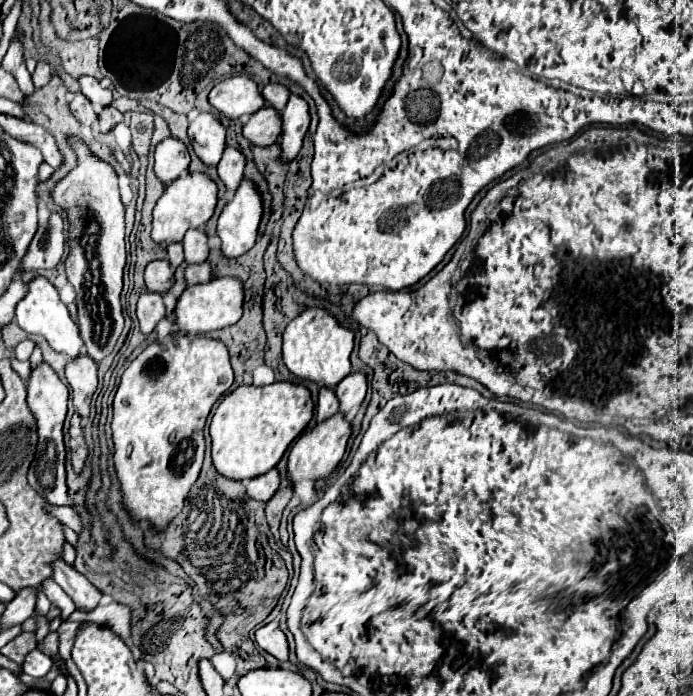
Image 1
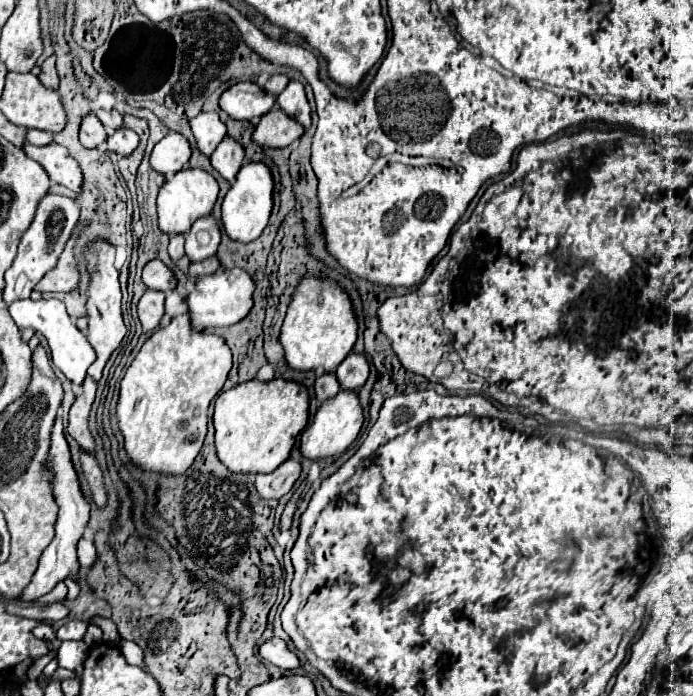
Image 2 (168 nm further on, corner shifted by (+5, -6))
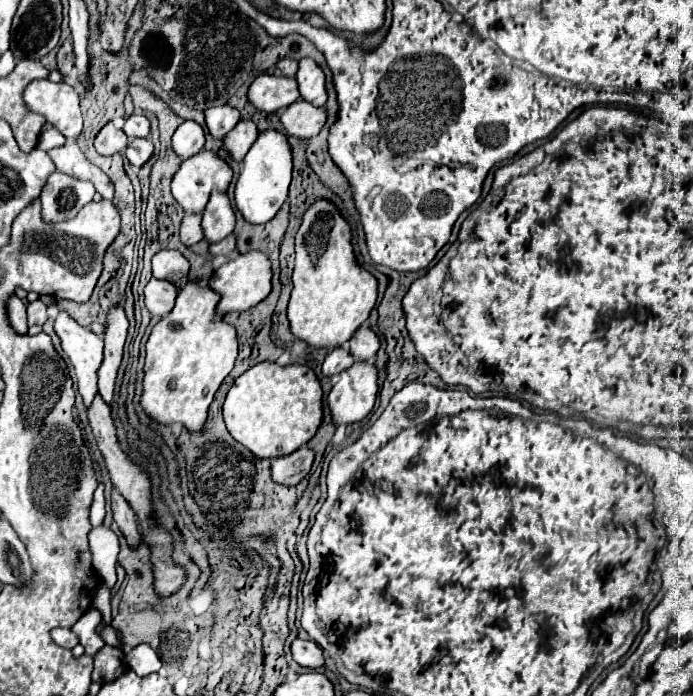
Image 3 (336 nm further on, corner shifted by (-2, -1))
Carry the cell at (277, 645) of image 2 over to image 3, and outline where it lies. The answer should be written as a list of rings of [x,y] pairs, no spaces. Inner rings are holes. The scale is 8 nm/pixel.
[[[296,639],[292,643],[292,657],[294,657],[294,661],[298,665],[308,667],[308,669],[320,669],[320,667],[324,667],[322,649],[320,649],[320,645],[316,645],[312,641]]]

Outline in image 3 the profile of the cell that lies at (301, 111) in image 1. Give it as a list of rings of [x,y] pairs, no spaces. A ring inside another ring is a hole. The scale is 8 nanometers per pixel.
[[[310,57],[300,59],[300,69],[296,73],[296,79],[298,79],[302,99],[310,101],[316,107],[322,107],[328,101],[326,77],[314,59]]]

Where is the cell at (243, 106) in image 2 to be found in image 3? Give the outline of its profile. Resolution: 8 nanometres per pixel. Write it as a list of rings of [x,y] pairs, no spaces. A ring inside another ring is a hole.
[[[262,73],[250,85],[248,99],[256,109],[276,113],[292,105],[296,99],[300,99],[300,91],[294,77]]]

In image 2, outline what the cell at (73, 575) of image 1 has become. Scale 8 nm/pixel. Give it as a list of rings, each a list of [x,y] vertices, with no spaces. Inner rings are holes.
[[[81,620],[65,622],[65,624],[57,630],[57,638],[59,638],[59,640],[81,640],[83,634],[85,634],[85,628],[87,628],[87,622],[81,622]]]

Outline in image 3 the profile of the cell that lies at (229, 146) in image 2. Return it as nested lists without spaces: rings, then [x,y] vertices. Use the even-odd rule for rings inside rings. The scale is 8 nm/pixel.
[[[242,119],[226,137],[224,137],[224,143],[226,143],[226,149],[232,153],[232,157],[236,161],[242,161],[244,155],[248,153],[248,149],[252,147],[252,143],[256,141],[258,137],[258,127],[254,121],[250,119]]]

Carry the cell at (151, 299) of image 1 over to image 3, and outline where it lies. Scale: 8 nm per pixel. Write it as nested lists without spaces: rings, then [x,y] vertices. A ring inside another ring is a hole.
[[[154,277],[144,287],[144,297],[146,297],[144,301],[146,301],[150,315],[154,317],[166,317],[174,307],[176,295],[178,295],[178,289],[174,283],[160,281]]]

